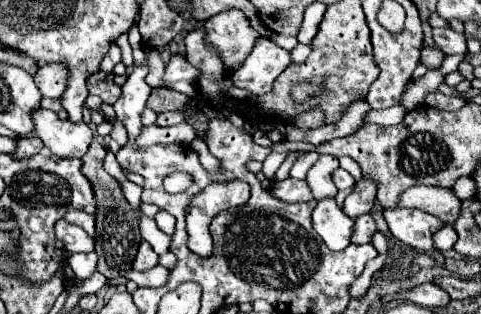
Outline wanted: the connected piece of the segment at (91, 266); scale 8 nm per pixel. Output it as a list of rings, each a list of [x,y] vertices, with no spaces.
[[[73,254],[69,260],[69,266],[73,268],[75,276],[79,278],[89,278],[97,270],[97,254]]]

